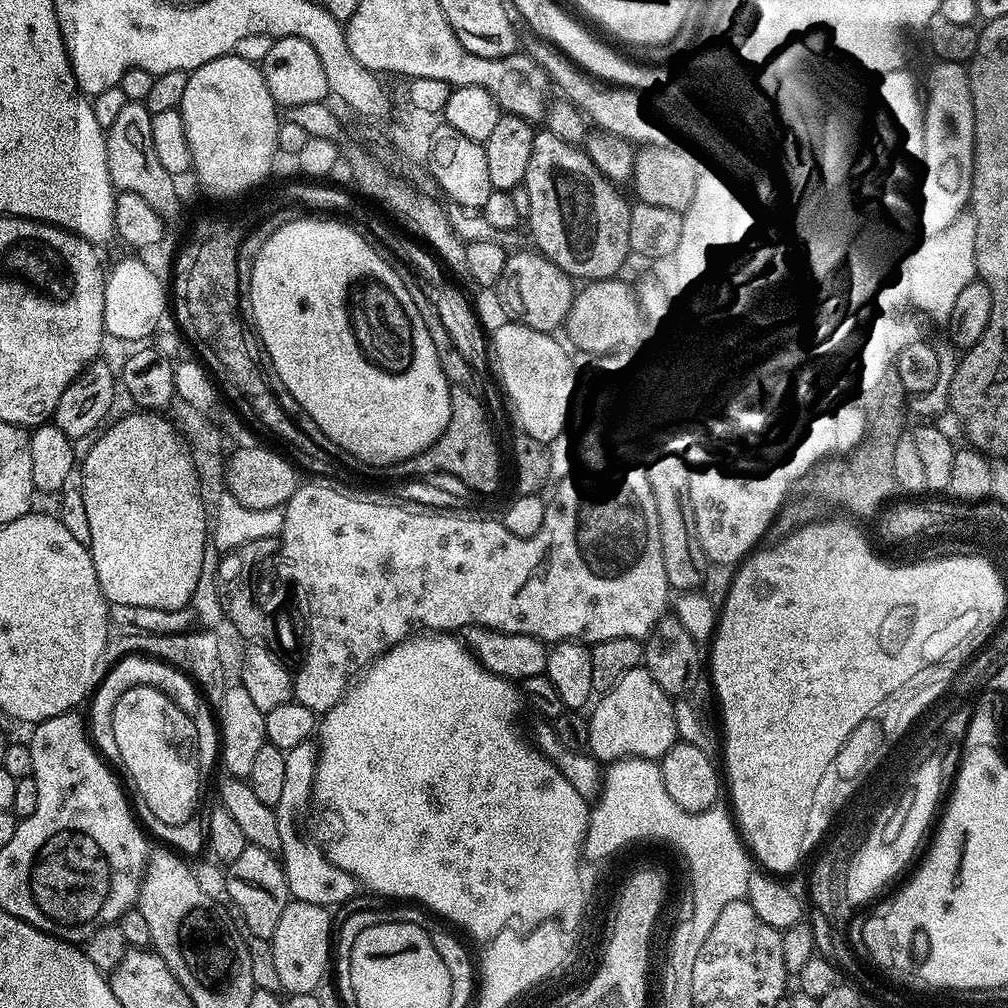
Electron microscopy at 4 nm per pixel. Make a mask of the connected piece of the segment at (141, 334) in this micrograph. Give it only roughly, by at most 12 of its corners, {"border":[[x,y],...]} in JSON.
{"border":[[140,260],[104,281],[104,330],[140,340],[160,324],[163,284]]}

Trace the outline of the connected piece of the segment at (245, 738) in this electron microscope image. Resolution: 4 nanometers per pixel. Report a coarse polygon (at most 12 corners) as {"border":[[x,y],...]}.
{"border":[[221,622],[109,639],[105,665],[149,656],[192,677],[220,723],[220,760],[247,778],[266,743],[242,686],[245,633]]}

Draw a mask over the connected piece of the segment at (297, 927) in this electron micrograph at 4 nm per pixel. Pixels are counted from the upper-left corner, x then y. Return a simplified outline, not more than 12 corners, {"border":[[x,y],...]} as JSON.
{"border":[[289,899],[270,941],[288,994],[330,972],[329,909]]}

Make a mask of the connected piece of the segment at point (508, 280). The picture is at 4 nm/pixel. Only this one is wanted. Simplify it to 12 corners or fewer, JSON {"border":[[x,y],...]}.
{"border":[[540,250],[512,252],[501,304],[515,323],[555,333],[573,277]]}

